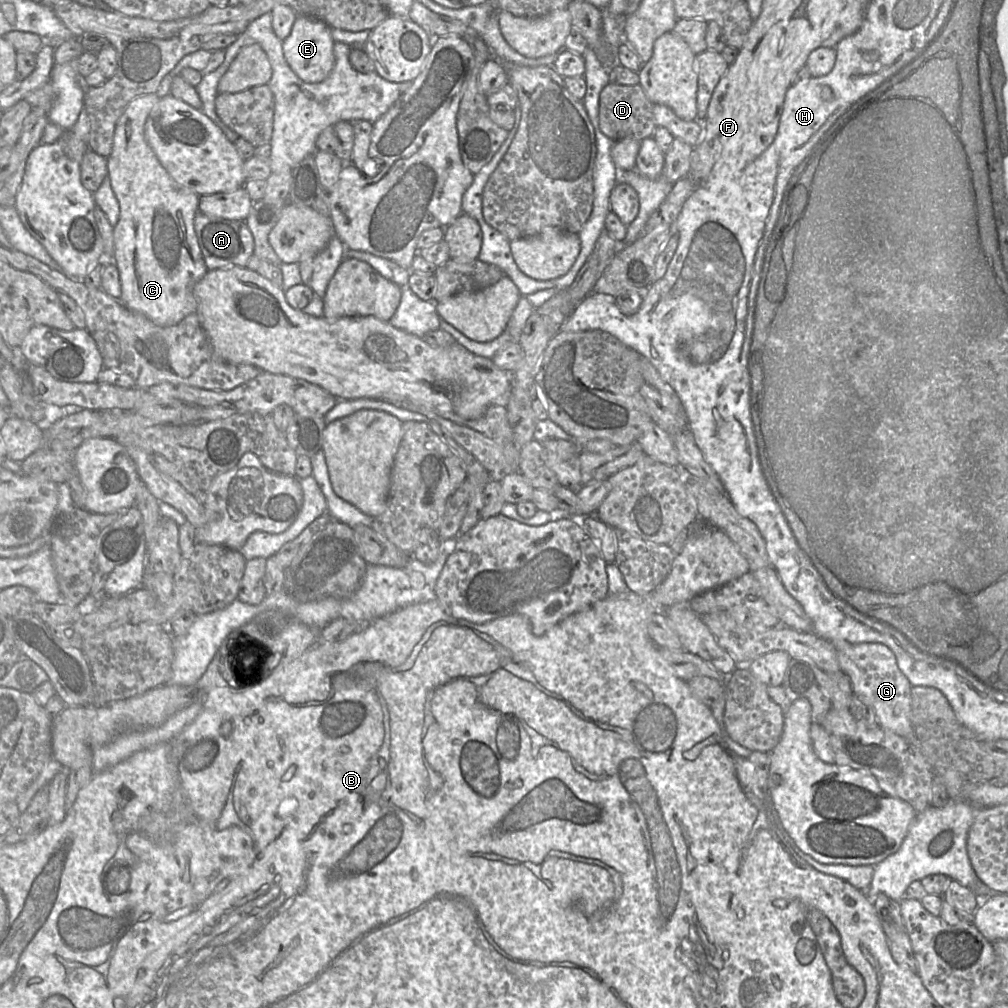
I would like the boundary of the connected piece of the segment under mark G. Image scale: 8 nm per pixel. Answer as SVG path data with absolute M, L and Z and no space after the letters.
M833 640L831 643L837 652L842 671L851 681L853 694L874 709L878 725L916 746L911 723L912 685L899 669L894 653L880 643L851 644L844 640Z

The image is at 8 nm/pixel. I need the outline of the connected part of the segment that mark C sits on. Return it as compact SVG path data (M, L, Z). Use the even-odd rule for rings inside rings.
M145 94L133 99L123 114L117 121L113 146L110 155L107 157L107 176L110 180L112 190L119 203L119 219L113 226L113 263L117 266L121 284L120 302L127 308L139 312L148 317L158 326L171 326L180 322L182 319L197 311L197 300L193 294L195 284L203 278L209 271L204 262L197 236L194 229L194 219L198 211L199 195L178 185L160 164L153 150L148 145L145 138L145 123L153 108L157 105L160 98L156 94Z

